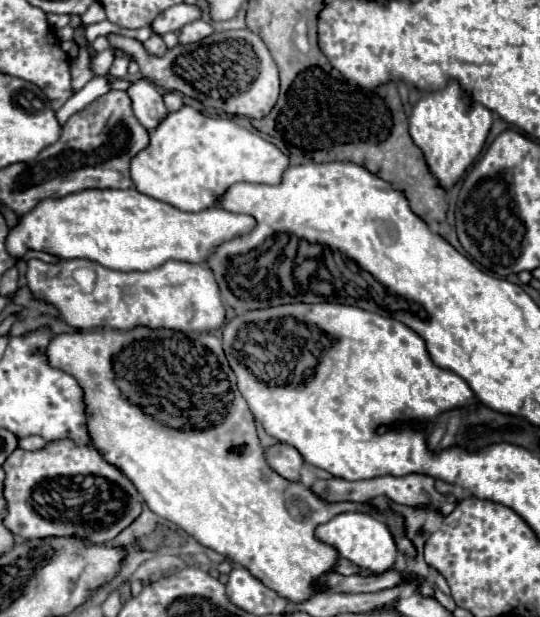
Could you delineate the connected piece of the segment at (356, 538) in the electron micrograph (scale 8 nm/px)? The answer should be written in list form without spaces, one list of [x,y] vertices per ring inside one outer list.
[[[359,511],[339,513],[333,519],[329,519],[327,523],[319,525],[315,535],[319,541],[337,549],[337,553],[341,557],[349,559],[351,563],[355,563],[357,567],[361,567],[369,573],[383,573],[387,569],[391,569],[395,563],[395,557],[397,557],[397,545],[395,545],[395,539],[393,539],[389,527],[371,513],[359,513]]]

